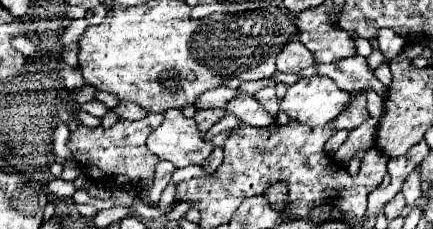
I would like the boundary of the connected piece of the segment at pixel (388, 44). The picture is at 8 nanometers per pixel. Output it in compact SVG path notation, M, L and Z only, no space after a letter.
M384 28L376 34L376 40L378 40L378 50L382 50L384 58L386 60L392 60L396 58L402 50L404 50L404 40L400 40L400 36L396 36L392 30Z

